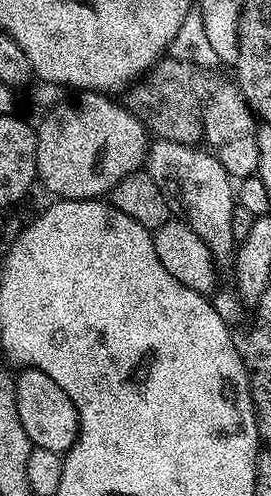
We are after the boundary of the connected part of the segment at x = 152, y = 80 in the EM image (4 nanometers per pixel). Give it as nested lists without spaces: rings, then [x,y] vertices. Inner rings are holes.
[[[163,57],[149,74],[125,91],[124,105],[146,125],[151,135],[161,141],[197,147],[203,141],[202,114],[210,95],[216,90],[216,81],[210,74],[213,73],[207,67]]]

